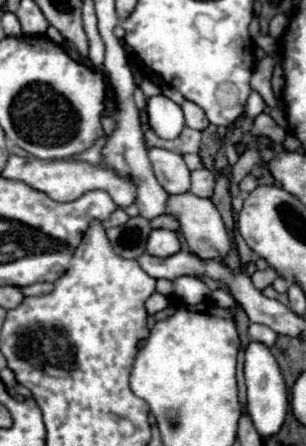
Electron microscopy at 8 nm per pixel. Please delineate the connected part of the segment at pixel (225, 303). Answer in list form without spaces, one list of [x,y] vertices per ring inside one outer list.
[[[216,289],[216,291],[212,291],[212,295],[210,295],[214,301],[216,301],[216,305],[218,307],[226,307],[226,309],[234,309],[234,299],[232,299],[232,295],[228,293],[228,291],[220,291],[220,289]]]

